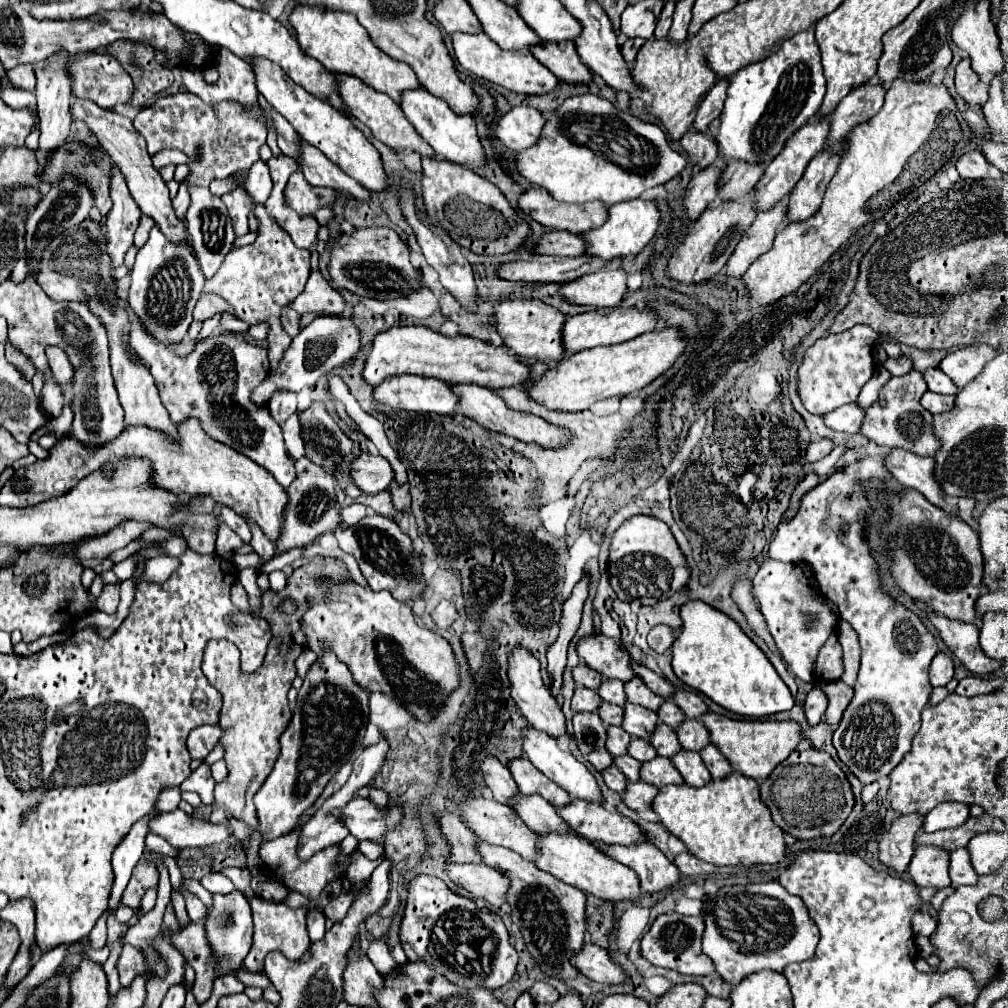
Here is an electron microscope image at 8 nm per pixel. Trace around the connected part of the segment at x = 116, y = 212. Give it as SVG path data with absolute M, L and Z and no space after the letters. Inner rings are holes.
M114 166L112 170L112 184L110 184L110 198L114 202L108 218L106 218L106 240L108 240L108 254L112 258L112 268L118 268L124 262L124 254L134 240L134 230L138 228L140 208L134 204L134 198L128 192L124 176Z

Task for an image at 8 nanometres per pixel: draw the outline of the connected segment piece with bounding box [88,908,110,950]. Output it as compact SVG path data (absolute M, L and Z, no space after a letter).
M106 908L106 914L102 914L102 916L98 918L98 924L92 928L92 932L90 932L90 936L88 936L90 946L92 946L94 950L100 950L102 946L106 945L106 920L108 920L108 912L110 912L110 908Z

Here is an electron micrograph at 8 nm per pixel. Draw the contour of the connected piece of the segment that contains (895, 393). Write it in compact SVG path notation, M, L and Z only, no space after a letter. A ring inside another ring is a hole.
M916 370L906 376L892 376L890 382L882 386L878 400L866 410L864 426L860 432L868 440L874 440L886 448L902 448L914 452L916 456L934 456L934 452L938 452L938 436L934 436L932 414L926 412L926 408L920 404L920 398L926 390L926 382Z

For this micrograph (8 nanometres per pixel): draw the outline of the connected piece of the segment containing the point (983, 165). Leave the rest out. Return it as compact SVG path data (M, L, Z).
M978 150L960 156L956 162L956 170L960 172L960 176L968 178L968 180L988 178L988 168L990 168L990 162Z

